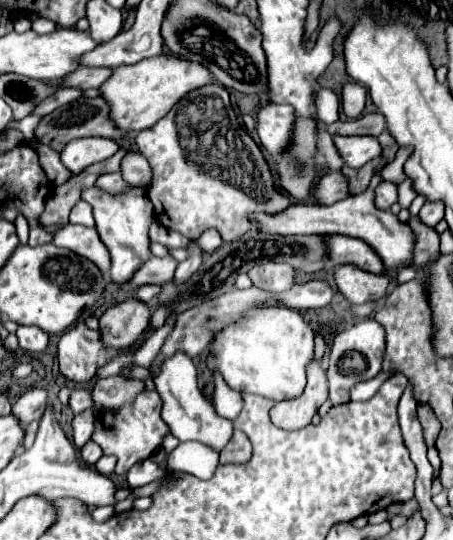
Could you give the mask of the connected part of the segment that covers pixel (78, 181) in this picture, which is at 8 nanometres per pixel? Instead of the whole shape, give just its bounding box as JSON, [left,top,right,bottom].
[39,149,127,229]

